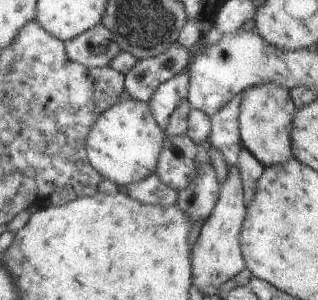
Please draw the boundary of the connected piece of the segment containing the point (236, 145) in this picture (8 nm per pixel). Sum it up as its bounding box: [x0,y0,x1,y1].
[209,94,244,171]

